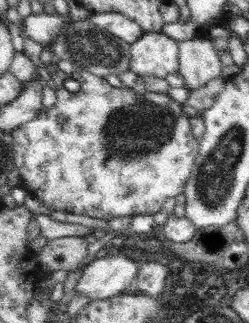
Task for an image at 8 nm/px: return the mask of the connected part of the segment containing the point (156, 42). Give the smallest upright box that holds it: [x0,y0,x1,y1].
[130,32,180,78]

